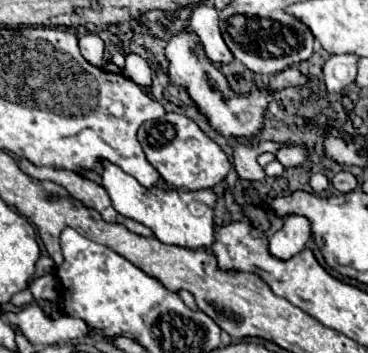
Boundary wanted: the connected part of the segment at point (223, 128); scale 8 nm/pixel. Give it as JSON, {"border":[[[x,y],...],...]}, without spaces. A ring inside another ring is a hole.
{"border":[[[182,28],[170,40],[164,48],[166,60],[168,60],[168,78],[174,86],[182,86],[188,96],[194,100],[202,116],[208,120],[208,124],[224,138],[254,138],[264,128],[264,112],[268,108],[268,102],[272,100],[272,90],[282,90],[288,86],[304,86],[308,78],[298,68],[288,68],[284,72],[278,72],[270,84],[262,90],[252,90],[250,94],[242,96],[236,94],[228,82],[228,78],[210,62],[210,58],[204,52],[202,42],[194,32],[188,28]]]}

